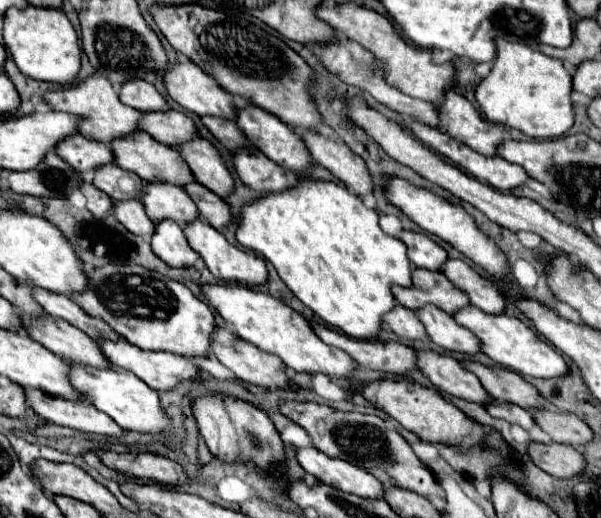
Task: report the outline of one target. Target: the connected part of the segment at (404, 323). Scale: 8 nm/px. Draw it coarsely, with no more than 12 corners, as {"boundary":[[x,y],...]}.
{"boundary":[[396,305],[384,323],[400,337],[428,339],[412,309]]}

